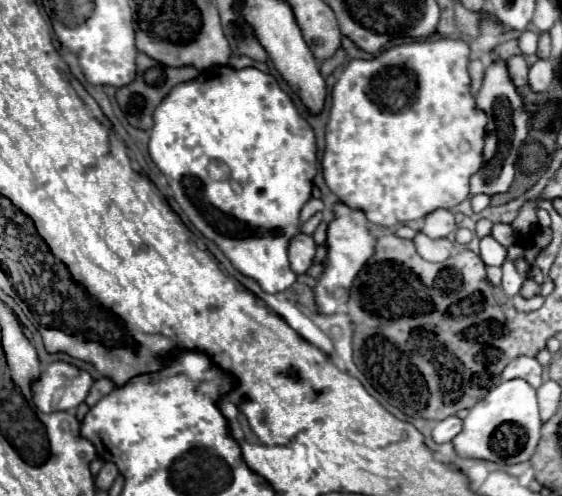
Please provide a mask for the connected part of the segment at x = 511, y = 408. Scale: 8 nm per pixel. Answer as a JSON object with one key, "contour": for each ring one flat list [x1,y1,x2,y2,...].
{"contour":[[509,379,493,387,477,405,469,409,463,431,453,439,461,457,487,459,503,465,529,461,539,443,541,419,537,409,537,393,525,379]]}

